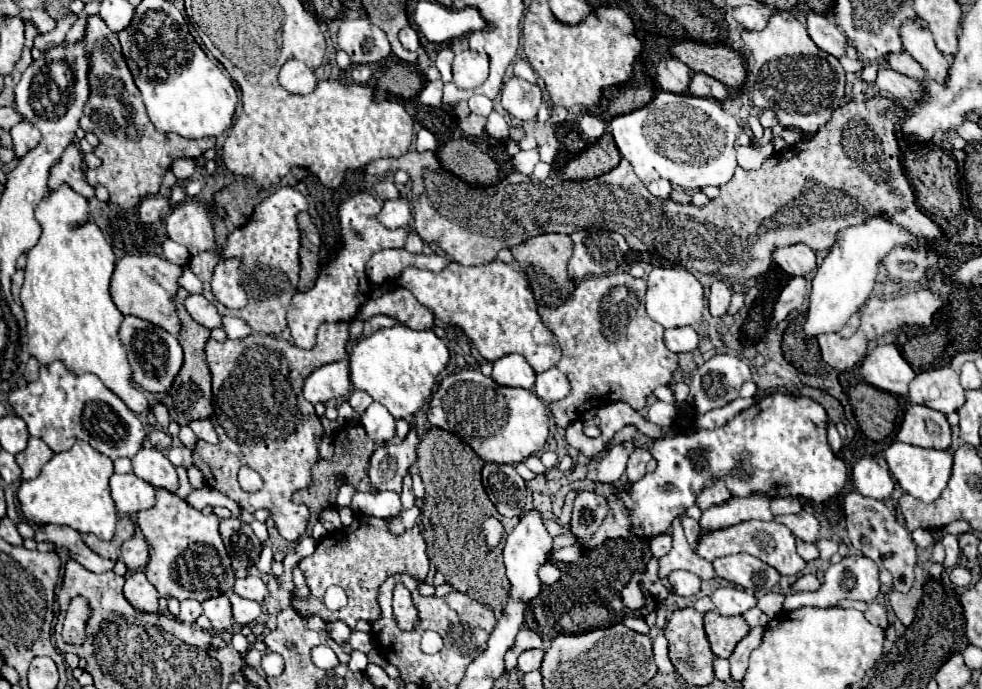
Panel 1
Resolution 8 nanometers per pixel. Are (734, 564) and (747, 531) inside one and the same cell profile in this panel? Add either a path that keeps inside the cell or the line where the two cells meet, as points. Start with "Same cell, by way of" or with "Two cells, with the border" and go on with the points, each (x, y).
Two cells, with the border (712, 562), (719, 557), (748, 553), (753, 555), (753, 557), (757, 557), (757, 559), (761, 559), (767, 565), (774, 567), (784, 578)

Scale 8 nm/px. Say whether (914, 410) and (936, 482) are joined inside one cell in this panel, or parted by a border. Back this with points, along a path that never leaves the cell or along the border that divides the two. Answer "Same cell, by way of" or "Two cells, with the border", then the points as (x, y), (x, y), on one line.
Two cells, with the border (895, 439), (902, 441), (903, 443), (908, 443), (909, 445), (916, 445), (917, 447), (938, 449), (941, 451), (951, 450)

